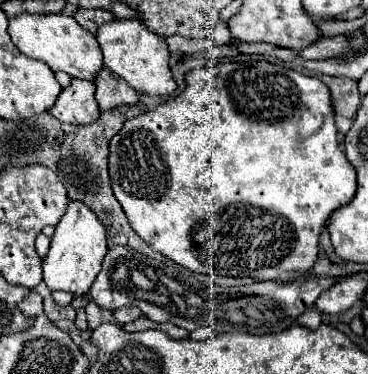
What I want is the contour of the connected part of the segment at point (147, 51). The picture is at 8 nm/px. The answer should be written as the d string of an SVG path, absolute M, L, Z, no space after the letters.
M115 19L107 25L101 25L95 33L103 51L105 67L115 75L125 79L137 93L143 95L169 95L177 89L169 67L169 49L163 37L155 35L137 19Z

